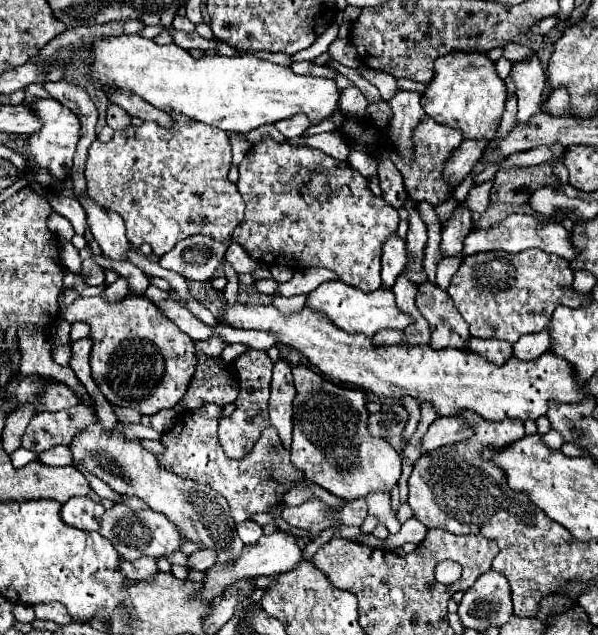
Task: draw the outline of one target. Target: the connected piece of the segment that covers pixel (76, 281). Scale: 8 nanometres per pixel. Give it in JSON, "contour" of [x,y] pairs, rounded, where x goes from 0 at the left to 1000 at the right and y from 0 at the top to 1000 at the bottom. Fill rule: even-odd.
{"contour":[[[112,427],[105,452],[109,452],[109,455],[122,455],[132,468],[152,468],[152,465],[172,465],[172,458],[176,458],[176,452],[179,452],[179,449],[152,452],[152,449],[145,449],[145,446],[139,443],[139,436],[135,436],[135,433],[125,433],[125,430]]]}

